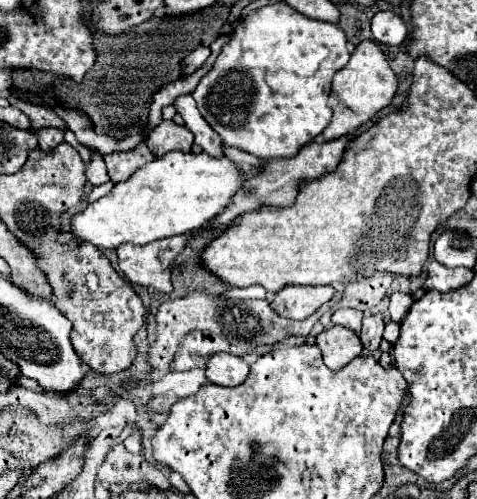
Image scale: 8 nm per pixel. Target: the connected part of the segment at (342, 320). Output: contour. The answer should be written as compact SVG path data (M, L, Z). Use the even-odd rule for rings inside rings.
M338 309L332 315L332 323L342 325L342 327L358 333L360 327L362 327L362 317L364 317L364 313L358 311L358 309Z

